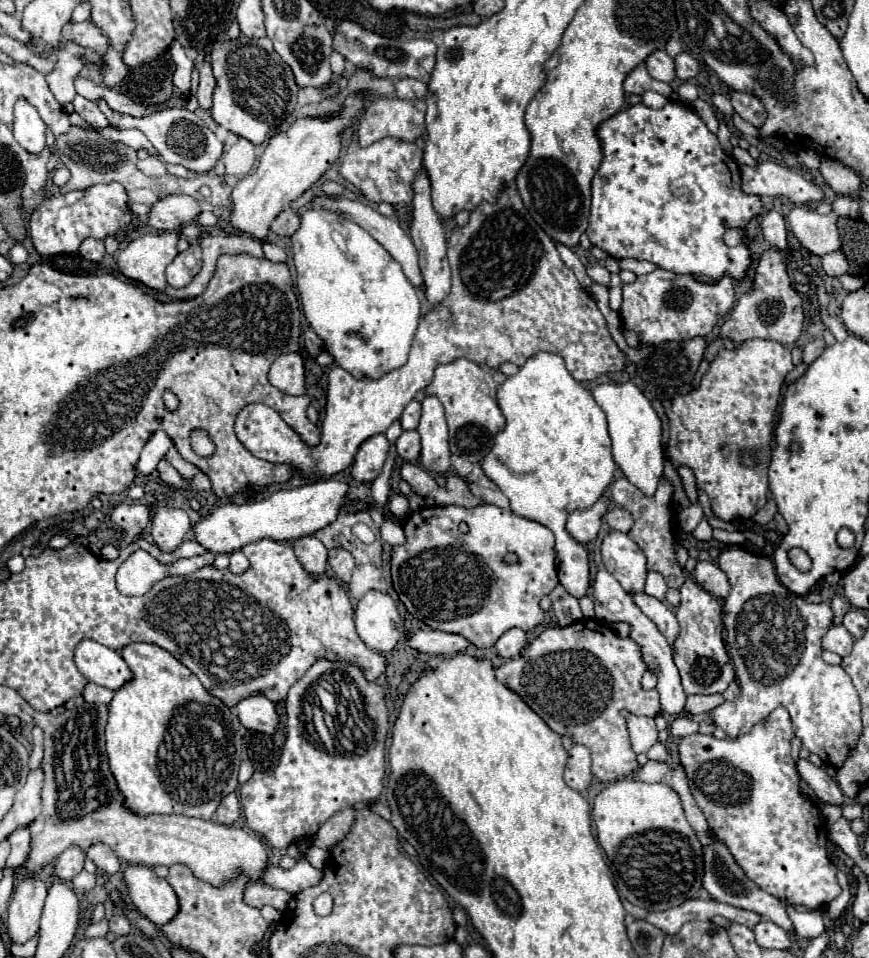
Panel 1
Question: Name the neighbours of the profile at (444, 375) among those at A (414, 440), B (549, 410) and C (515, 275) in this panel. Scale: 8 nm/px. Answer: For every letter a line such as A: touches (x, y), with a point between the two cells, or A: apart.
A: apart
B: touches (499, 431)
C: touches (449, 363)

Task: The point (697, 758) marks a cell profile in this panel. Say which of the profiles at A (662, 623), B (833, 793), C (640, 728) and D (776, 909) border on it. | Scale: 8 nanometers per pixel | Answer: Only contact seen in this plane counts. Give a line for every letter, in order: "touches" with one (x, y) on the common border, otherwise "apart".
A: apart
B: touches (796, 769)
C: apart
D: touches (745, 875)

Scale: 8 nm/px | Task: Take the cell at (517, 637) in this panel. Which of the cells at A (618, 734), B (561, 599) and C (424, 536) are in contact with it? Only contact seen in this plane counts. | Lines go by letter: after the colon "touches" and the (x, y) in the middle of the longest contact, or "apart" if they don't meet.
A: touches (518, 654)
B: apart
C: touches (509, 629)

